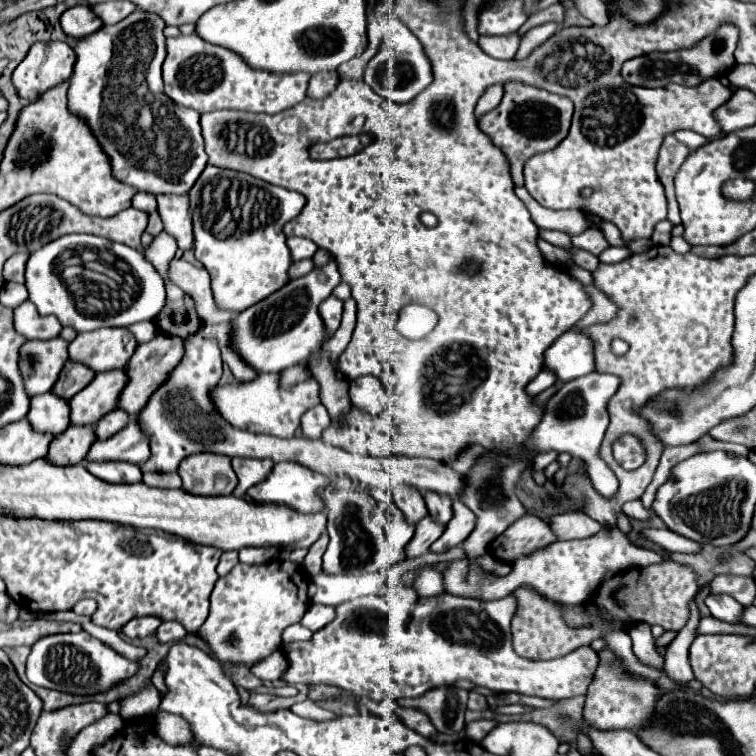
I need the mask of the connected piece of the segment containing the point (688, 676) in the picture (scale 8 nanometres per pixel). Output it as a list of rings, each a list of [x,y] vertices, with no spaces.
[[[692,602],[692,612],[688,624],[678,632],[676,640],[668,644],[668,652],[664,658],[664,674],[674,680],[676,684],[688,684],[694,680],[692,668],[688,664],[688,648],[696,636],[696,626],[698,626],[698,608]]]

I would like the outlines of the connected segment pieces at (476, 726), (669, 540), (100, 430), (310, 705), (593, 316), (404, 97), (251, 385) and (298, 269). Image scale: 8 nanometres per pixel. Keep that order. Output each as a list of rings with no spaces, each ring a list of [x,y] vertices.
[[[476,720],[476,722],[470,722],[466,724],[466,736],[472,738],[474,742],[480,742],[498,722],[496,720]]]
[[[664,528],[664,530],[644,530],[644,538],[656,542],[658,546],[666,548],[668,552],[682,552],[682,554],[700,554],[702,546],[698,542],[692,542],[688,538],[682,538],[680,534],[674,534],[672,530]]]
[[[114,408],[112,412],[108,412],[98,424],[96,424],[96,434],[98,440],[106,440],[110,436],[114,436],[116,432],[120,432],[126,424],[128,424],[130,416],[122,410],[122,408]]]
[[[312,700],[298,702],[298,704],[291,706],[290,710],[298,716],[316,721],[334,720],[334,718],[338,718],[334,712],[328,712],[328,710],[320,708],[320,706],[318,706],[316,702],[312,702]]]
[[[586,286],[586,292],[592,296],[592,310],[588,312],[588,316],[584,316],[584,320],[580,320],[580,324],[576,324],[574,328],[588,328],[592,324],[602,324],[602,322],[610,322],[612,318],[616,318],[618,306],[610,302],[608,296],[604,296],[604,292],[600,290],[590,290],[590,286]]]
[[[390,20],[376,56],[372,56],[364,66],[362,80],[382,98],[394,104],[404,104],[432,82],[432,68],[428,66],[428,58],[424,56],[422,44],[416,40],[416,36],[412,36],[412,32],[400,20]]]
[[[258,374],[252,382],[238,382],[226,386],[216,386],[212,390],[212,404],[214,410],[220,414],[222,420],[232,424],[234,428],[254,432],[254,434],[270,434],[278,438],[292,438],[296,428],[300,426],[300,416],[308,408],[320,404],[318,396],[318,382],[316,378],[308,378],[300,384],[280,388],[280,374]]]
[[[312,258],[298,260],[298,262],[294,262],[294,264],[292,264],[292,268],[290,268],[290,278],[300,278],[300,276],[308,274],[312,268],[314,268],[314,262],[312,262]]]

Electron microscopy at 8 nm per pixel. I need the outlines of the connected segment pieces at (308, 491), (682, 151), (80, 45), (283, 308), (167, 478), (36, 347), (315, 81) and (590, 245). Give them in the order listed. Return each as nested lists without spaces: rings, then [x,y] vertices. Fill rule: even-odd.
[[[278,462],[278,464],[274,464],[272,472],[260,484],[254,484],[248,490],[248,496],[262,504],[280,504],[280,506],[288,506],[300,514],[312,514],[312,512],[324,510],[324,504],[320,504],[320,498],[316,496],[316,490],[324,484],[326,484],[326,478],[322,474],[302,466],[298,462]]]
[[[668,134],[664,138],[664,144],[660,148],[660,158],[662,162],[656,164],[656,172],[658,172],[658,178],[664,186],[664,192],[666,192],[666,200],[668,204],[667,219],[676,226],[681,223],[680,210],[678,202],[676,201],[675,188],[674,188],[674,176],[676,172],[680,170],[680,166],[684,164],[684,160],[688,158],[690,154],[690,148],[684,146],[682,142],[678,142],[674,138],[674,134]]]
[[[138,10],[120,24],[104,26],[80,38],[74,46],[76,64],[68,86],[68,112],[88,124],[100,148],[110,158],[116,180],[150,194],[184,194],[206,168],[208,154],[204,152],[204,140],[200,136],[200,114],[192,108],[176,106],[162,90],[160,64],[164,62],[164,26],[160,16]]]
[[[292,280],[284,288],[280,288],[278,292],[274,292],[266,300],[262,300],[260,304],[254,304],[252,308],[238,314],[238,318],[234,320],[232,344],[236,344],[236,350],[240,352],[240,356],[244,356],[244,360],[248,360],[248,364],[254,364],[254,368],[258,372],[282,372],[284,368],[306,362],[312,354],[316,354],[322,348],[326,338],[328,338],[326,326],[318,314],[318,304],[312,296],[308,282]]]
[[[146,472],[142,482],[156,488],[180,488],[180,476],[174,472]]]
[[[60,336],[52,340],[26,342],[24,348],[20,350],[20,370],[24,372],[24,386],[28,388],[28,396],[36,396],[36,394],[52,390],[66,360],[68,360],[68,342],[62,340]]]
[[[332,72],[332,74],[328,74],[328,76],[314,74],[314,76],[310,78],[308,96],[312,96],[312,98],[324,98],[324,96],[332,90],[334,84],[338,84],[338,76],[336,76],[336,72]]]
[[[590,226],[586,232],[572,238],[572,246],[578,248],[578,250],[586,250],[586,252],[598,256],[602,250],[608,248],[608,242],[606,242],[604,234],[596,226]]]

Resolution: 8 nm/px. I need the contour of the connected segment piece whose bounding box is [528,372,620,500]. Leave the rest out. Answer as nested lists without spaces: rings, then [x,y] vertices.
[[[590,372],[584,378],[570,380],[562,384],[562,388],[544,404],[546,412],[542,422],[536,426],[528,448],[538,450],[538,452],[548,452],[548,450],[558,450],[558,452],[570,452],[572,456],[582,458],[588,464],[590,470],[590,480],[596,492],[612,500],[618,492],[618,478],[614,472],[606,466],[606,462],[600,458],[598,450],[604,440],[604,432],[608,428],[608,402],[620,388],[620,378],[614,374],[600,374],[600,372]]]

